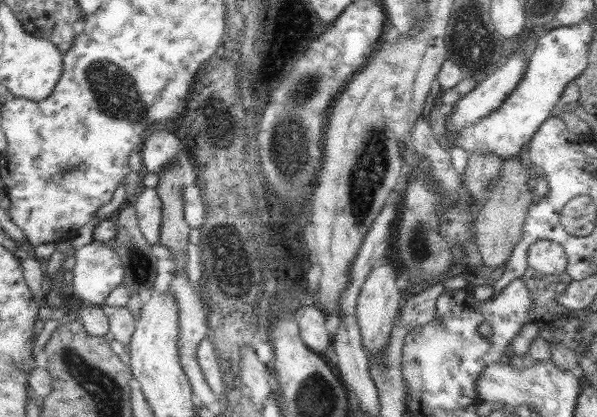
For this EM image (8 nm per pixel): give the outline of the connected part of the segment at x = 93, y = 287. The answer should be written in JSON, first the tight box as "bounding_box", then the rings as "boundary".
{"bounding_box":[73,240,123,306],"boundary":[[[93,240],[75,250],[73,286],[85,304],[101,306],[107,295],[123,283],[122,259],[106,244]]]}

